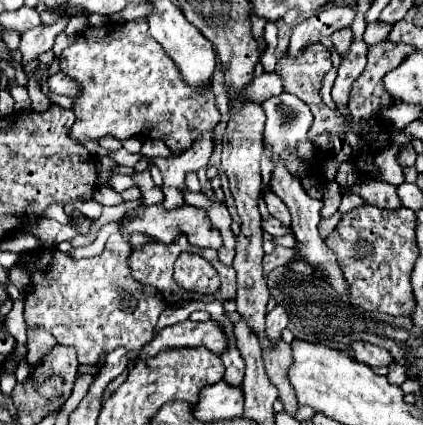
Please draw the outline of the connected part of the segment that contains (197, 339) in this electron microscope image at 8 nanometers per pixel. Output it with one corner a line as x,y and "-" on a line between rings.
215,320
207,322
179,322
175,326
163,328
155,338
143,346
141,358
155,356
163,348
193,348
193,346
205,346
215,354
223,354
227,350
227,336
223,336
223,328
215,324

